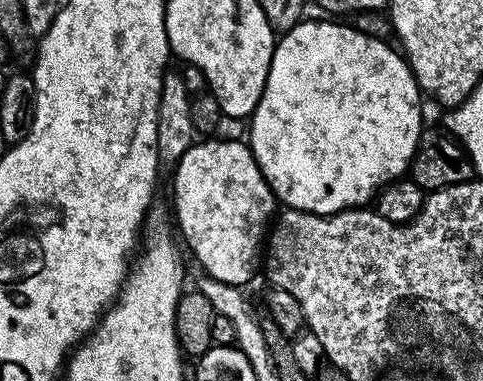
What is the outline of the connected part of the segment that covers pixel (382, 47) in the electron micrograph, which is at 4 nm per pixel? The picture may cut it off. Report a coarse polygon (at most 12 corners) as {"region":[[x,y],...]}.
{"region":[[302,19],[247,129],[274,198],[368,206],[423,94],[388,40]]}

